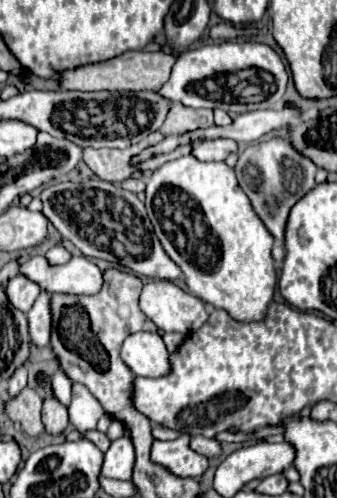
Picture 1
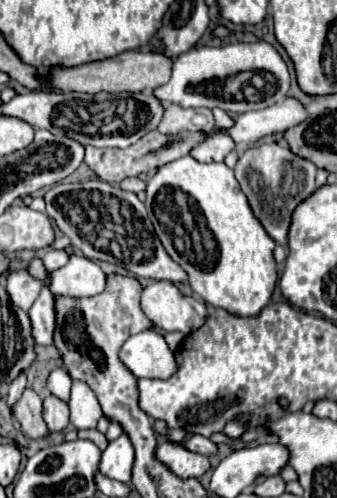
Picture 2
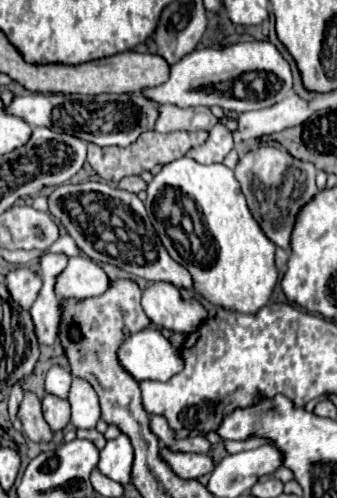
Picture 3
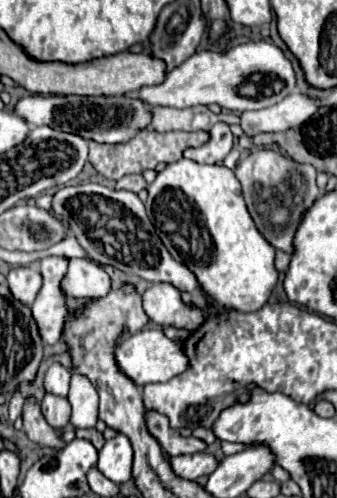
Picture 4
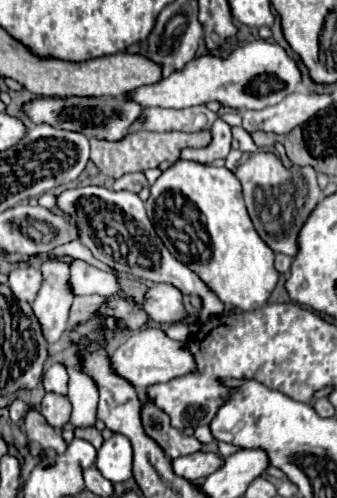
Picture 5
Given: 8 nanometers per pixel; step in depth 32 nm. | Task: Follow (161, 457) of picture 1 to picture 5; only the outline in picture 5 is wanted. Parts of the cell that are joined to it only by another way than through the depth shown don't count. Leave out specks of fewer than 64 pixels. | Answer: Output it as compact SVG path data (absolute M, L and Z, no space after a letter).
M194 452L188 456L180 456L172 462L172 468L178 476L196 482L198 478L206 478L212 472L220 470L224 464L224 458L212 452Z

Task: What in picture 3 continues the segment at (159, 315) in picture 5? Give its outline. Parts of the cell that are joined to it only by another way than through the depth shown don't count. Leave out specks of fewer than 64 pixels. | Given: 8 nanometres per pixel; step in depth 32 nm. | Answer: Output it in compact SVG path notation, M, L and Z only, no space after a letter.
M168 282L150 284L142 292L142 308L156 326L182 334L194 332L208 314L200 302L182 300L180 290Z

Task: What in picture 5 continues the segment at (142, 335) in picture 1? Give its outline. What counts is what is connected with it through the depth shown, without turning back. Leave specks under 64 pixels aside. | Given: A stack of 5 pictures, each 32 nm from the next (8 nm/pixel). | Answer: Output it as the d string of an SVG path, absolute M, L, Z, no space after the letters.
M144 328L136 334L132 334L110 356L110 364L112 364L114 374L128 380L136 390L146 390L154 384L162 384L162 382L168 382L172 378L196 372L196 360L192 356L192 352L188 350L188 346L184 342L168 338L162 328Z

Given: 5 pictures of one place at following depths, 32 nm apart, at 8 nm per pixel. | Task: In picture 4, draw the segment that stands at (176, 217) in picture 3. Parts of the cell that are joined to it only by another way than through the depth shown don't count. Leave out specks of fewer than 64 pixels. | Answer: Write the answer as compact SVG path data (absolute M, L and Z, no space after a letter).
M180 158L168 164L148 186L146 210L172 258L198 276L206 296L240 312L260 310L268 302L278 282L274 248L254 226L232 170Z

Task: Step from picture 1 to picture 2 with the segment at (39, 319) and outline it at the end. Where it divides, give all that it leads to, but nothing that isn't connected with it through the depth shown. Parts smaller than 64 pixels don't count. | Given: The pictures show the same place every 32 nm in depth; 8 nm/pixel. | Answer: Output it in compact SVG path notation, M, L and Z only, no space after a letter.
M44 282L42 292L28 314L32 320L32 334L36 336L36 344L54 344L56 296L50 292L50 282Z

